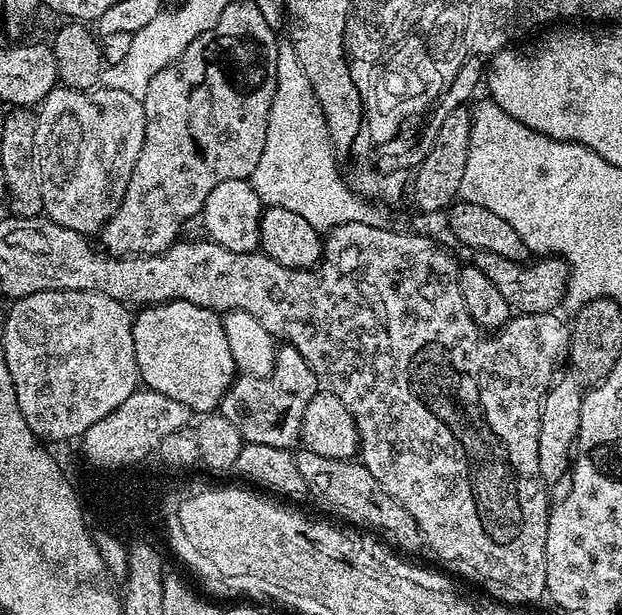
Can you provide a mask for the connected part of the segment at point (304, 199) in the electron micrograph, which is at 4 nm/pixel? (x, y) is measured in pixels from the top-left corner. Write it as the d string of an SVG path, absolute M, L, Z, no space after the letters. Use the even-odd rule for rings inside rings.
M288 40L279 45L276 76L278 83L272 96L264 152L260 164L256 164L248 179L262 203L297 212L320 232L329 232L335 226L349 222L385 223L386 214L382 211L385 209L381 205L371 204L350 189L334 156L334 143L328 136L320 100L316 100L316 92L308 76L304 76L304 68L300 68Z

